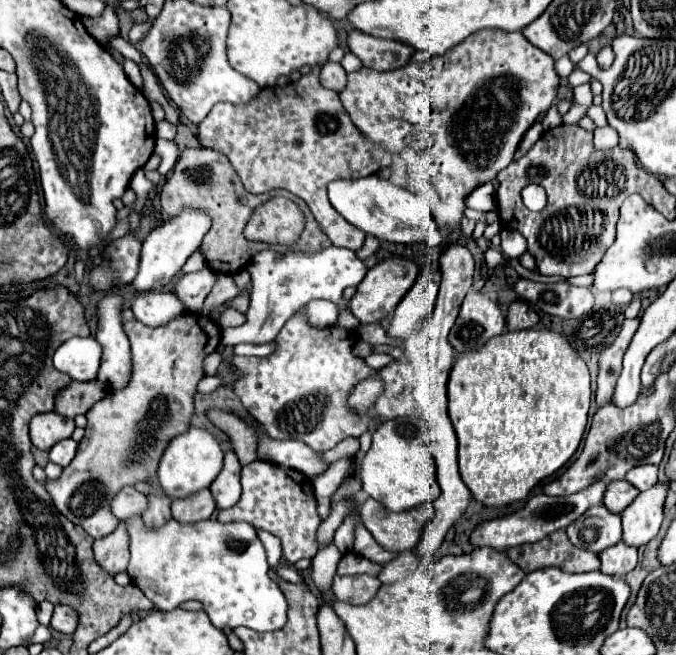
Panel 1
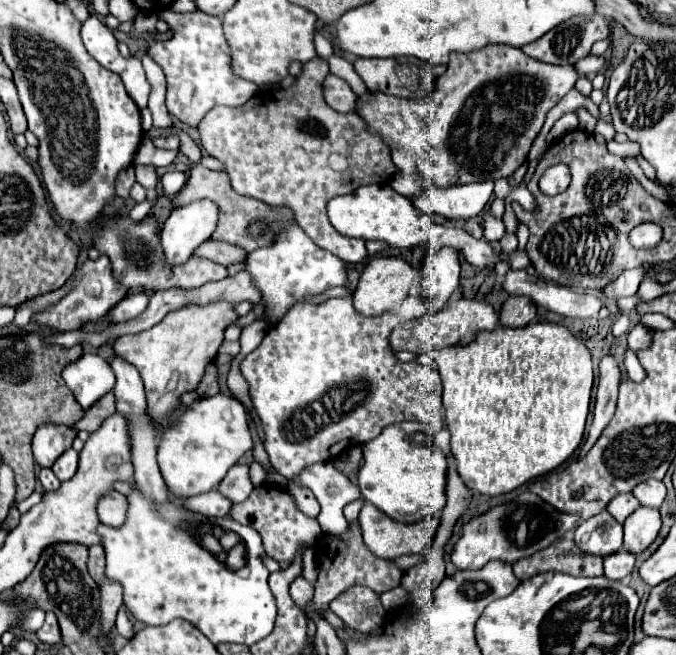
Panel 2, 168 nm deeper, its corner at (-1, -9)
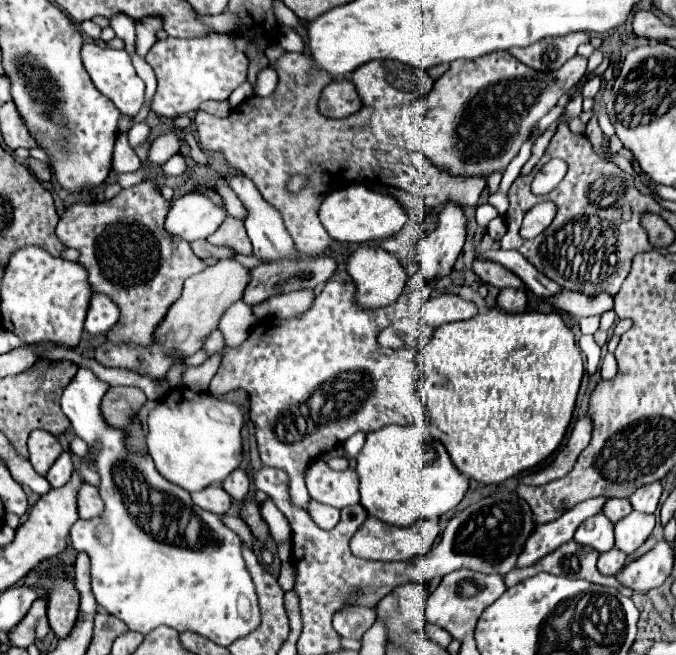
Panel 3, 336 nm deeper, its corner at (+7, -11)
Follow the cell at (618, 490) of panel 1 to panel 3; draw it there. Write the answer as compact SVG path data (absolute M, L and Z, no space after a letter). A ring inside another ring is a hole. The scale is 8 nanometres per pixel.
M612 498L606 502L606 508L604 508L604 514L616 524L618 520L622 520L624 516L628 516L632 512L632 504L626 500L626 498Z

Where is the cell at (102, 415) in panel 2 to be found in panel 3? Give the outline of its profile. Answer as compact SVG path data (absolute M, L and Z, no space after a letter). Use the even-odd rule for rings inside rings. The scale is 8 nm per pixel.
M114 386L106 392L102 400L102 414L106 416L108 424L114 424L114 428L126 428L144 402L146 396L140 388Z

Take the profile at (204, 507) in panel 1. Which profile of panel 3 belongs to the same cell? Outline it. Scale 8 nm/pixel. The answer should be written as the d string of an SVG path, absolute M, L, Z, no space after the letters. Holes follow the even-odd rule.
M208 486L200 492L194 492L192 494L192 500L194 504L198 504L200 508L212 512L212 514L226 514L230 504L232 504L232 498L230 494L222 488L222 486Z

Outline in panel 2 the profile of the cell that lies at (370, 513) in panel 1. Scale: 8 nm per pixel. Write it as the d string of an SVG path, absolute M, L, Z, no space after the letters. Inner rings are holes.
M366 502L362 512L360 512L358 524L360 524L362 536L364 536L364 544L370 548L370 552L374 556L378 556L378 558L394 560L394 558L404 556L404 554L420 554L426 546L430 546L430 542L432 542L432 538L434 538L434 534L438 530L440 518L438 516L430 516L430 518L414 522L414 524L402 524L402 522L394 522L384 512L380 512L374 504Z

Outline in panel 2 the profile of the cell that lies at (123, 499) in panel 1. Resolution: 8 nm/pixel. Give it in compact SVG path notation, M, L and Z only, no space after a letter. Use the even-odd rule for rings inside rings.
M116 490L98 502L98 518L106 526L122 526L128 516L128 498Z

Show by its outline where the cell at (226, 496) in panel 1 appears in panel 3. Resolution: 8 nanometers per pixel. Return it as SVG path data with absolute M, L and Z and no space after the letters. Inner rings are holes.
M234 470L226 480L224 480L224 490L234 498L234 500L244 500L248 490L250 490L250 478L244 470Z

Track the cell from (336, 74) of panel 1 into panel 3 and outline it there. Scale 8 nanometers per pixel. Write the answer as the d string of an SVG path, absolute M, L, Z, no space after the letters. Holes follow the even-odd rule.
M340 80L322 90L318 108L328 118L348 118L362 108L362 100L350 80Z

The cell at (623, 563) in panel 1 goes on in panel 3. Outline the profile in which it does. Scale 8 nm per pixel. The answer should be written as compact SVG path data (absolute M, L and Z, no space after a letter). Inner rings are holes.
M612 548L604 554L600 554L600 558L598 558L598 570L602 574L610 574L610 576L614 576L624 564L626 564L626 554L620 552L618 548Z

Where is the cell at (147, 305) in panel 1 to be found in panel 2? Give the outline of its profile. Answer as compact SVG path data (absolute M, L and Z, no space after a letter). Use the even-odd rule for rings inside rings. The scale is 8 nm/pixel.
M128 294L108 312L108 316L112 322L128 322L132 318L138 318L146 310L146 306L148 306L146 294Z

